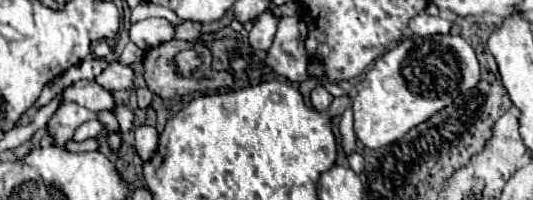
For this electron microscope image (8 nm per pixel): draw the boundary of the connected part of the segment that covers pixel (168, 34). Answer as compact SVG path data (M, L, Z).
M143 19L129 29L129 37L135 45L139 45L141 49L147 49L147 47L159 47L161 43L171 41L173 31L175 29L165 19Z

